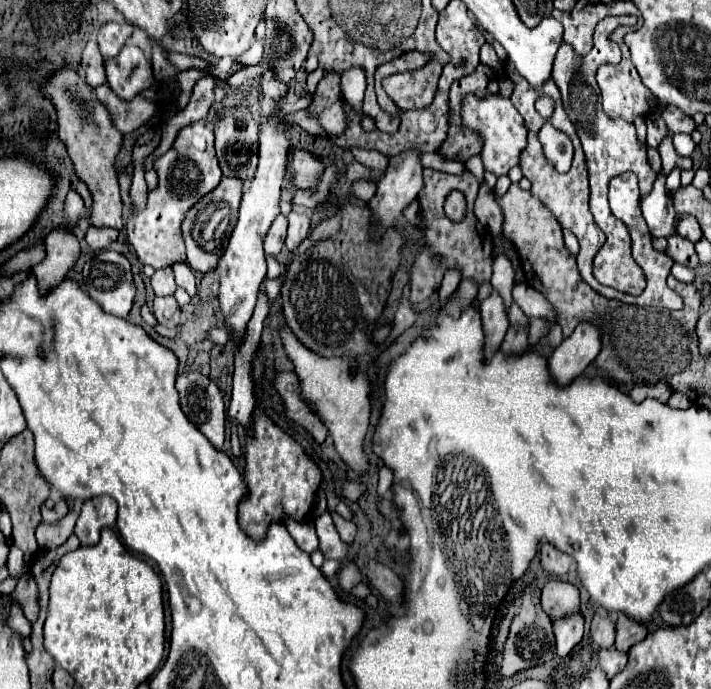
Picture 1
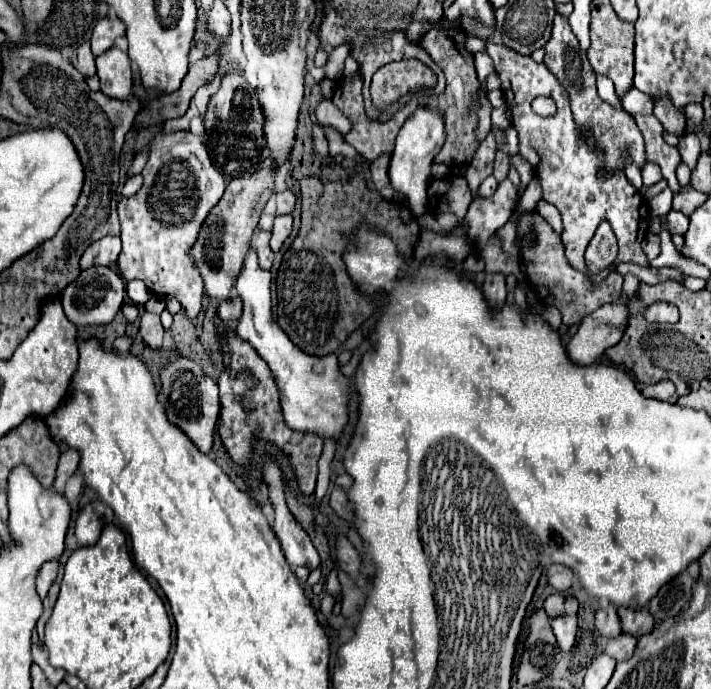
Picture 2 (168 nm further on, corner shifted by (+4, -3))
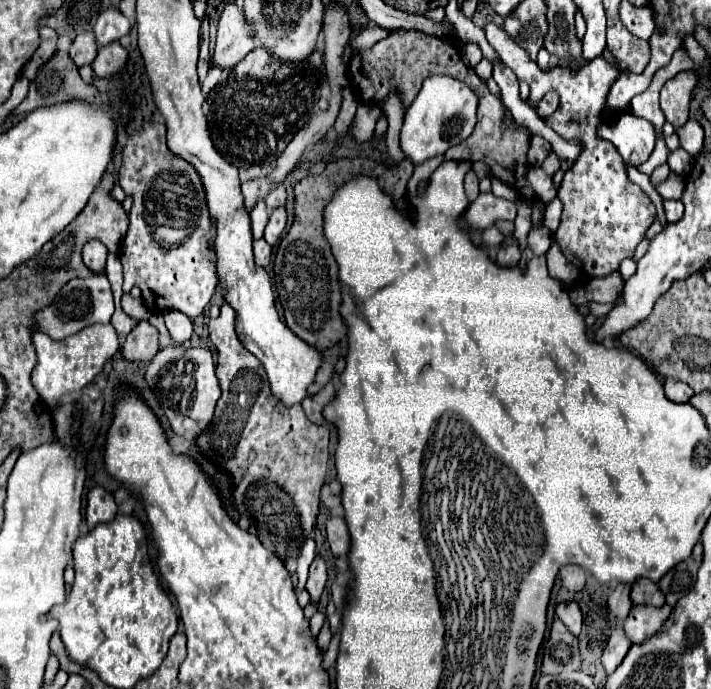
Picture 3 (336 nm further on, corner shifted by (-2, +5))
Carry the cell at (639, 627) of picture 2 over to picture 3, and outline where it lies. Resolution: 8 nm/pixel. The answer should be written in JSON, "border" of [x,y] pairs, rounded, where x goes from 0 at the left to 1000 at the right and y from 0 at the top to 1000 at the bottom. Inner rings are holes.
{"border":[[[900,839],[892,845],[889,853],[889,874],[892,877],[917,877],[917,880],[931,880],[934,877],[934,862],[928,862],[928,853],[923,845],[911,839]]]}

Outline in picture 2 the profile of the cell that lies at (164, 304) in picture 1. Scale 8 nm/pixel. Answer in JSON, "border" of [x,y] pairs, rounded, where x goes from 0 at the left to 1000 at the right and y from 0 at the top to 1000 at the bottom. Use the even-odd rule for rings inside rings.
{"border":[[[203,453],[200,462],[197,462],[197,485],[200,485],[205,499],[211,499],[214,505],[225,505],[228,493],[231,493],[231,485],[233,485],[233,479],[225,467],[225,459]]]}

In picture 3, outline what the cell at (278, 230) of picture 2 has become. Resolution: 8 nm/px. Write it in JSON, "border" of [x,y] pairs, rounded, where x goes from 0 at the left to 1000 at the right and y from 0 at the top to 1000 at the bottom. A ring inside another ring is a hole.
{"border":[[[388,302],[388,305],[380,311],[380,319],[377,319],[377,325],[374,325],[371,348],[374,348],[380,357],[385,357],[388,348],[397,343],[399,328],[402,328],[402,305],[399,305],[399,302]]]}

